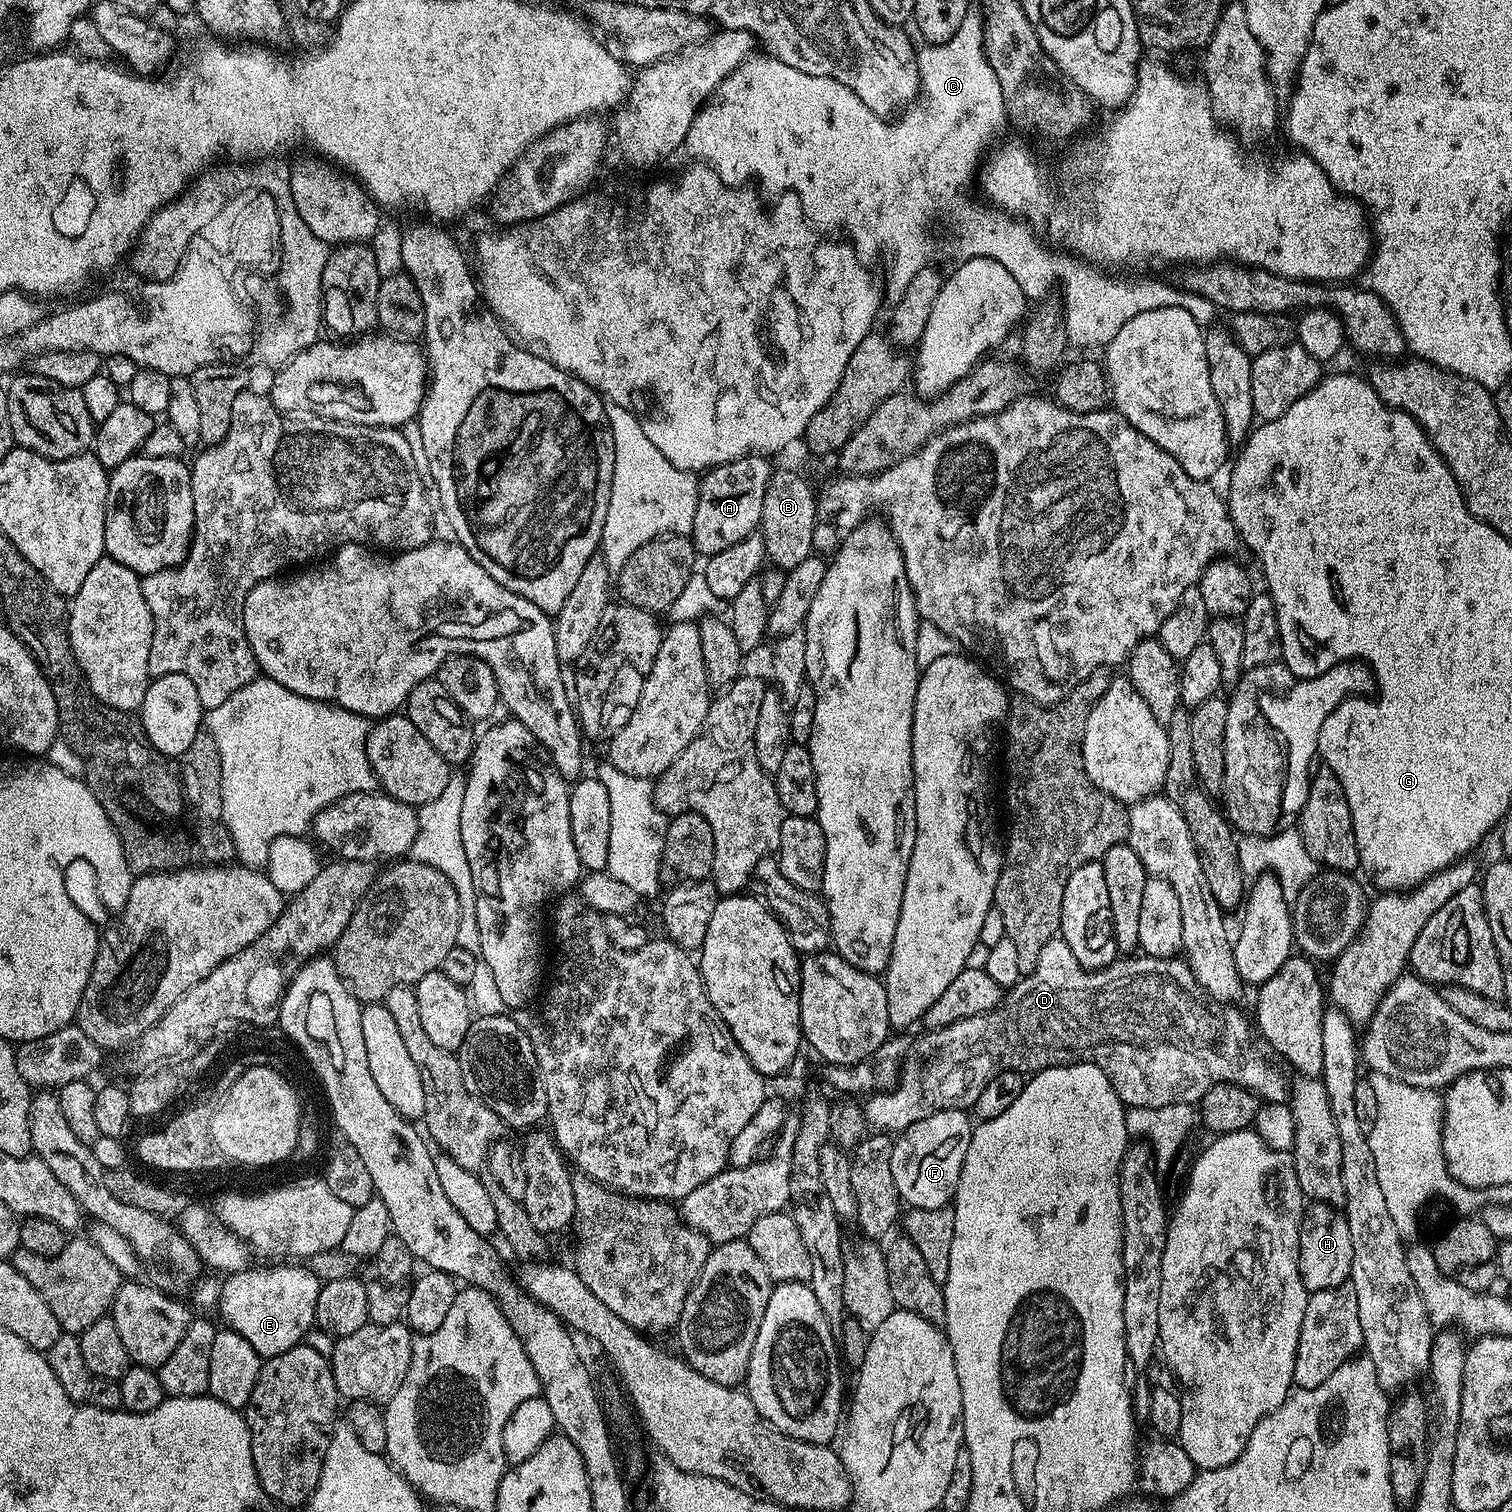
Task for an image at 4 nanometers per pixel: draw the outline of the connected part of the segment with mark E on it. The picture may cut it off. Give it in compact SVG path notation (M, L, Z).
M280 1262L277 1268L255 1268L249 1266L240 1272L231 1273L228 1281L220 1284L220 1298L218 1309L220 1316L225 1320L231 1331L242 1334L250 1346L261 1358L277 1356L286 1350L295 1348L297 1344L305 1339L304 1336L312 1328L312 1323L317 1323L316 1303L320 1293L321 1279L312 1273L311 1267L299 1268L296 1262Z

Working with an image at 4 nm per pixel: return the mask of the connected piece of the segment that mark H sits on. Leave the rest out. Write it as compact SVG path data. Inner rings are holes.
M1309 1203L1300 1227L1300 1281L1308 1287L1309 1293L1341 1287L1351 1277L1353 1258L1348 1217L1331 1204Z

